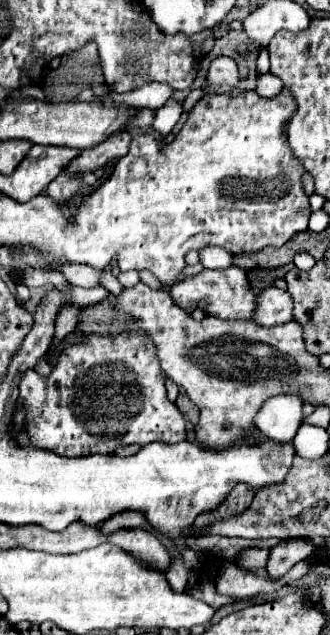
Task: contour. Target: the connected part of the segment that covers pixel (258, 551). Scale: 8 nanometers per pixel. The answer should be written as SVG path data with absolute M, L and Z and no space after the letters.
M249 548L243 550L241 558L239 558L239 566L243 570L259 570L267 566L267 558L269 558L269 550L267 548Z

